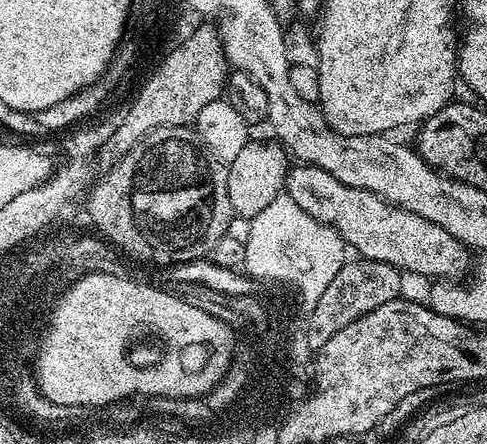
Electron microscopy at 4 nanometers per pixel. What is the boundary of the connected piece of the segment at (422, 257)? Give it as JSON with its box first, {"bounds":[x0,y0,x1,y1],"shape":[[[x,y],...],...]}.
{"bounds":[285,164,469,279],"shape":[[[292,164],[285,178],[285,194],[313,219],[335,229],[344,244],[352,250],[355,248],[359,257],[377,259],[404,274],[416,273],[419,277],[463,279],[468,276],[469,251],[445,227],[437,227],[437,223],[429,223],[429,219],[421,219],[413,211],[398,209],[369,191],[349,187],[333,179],[329,171],[321,171],[321,167]]]}

